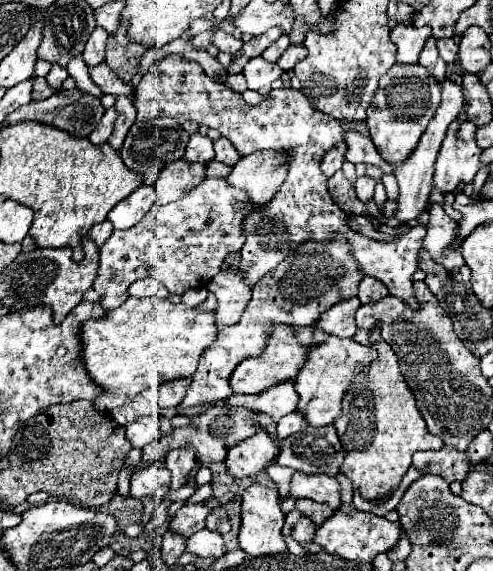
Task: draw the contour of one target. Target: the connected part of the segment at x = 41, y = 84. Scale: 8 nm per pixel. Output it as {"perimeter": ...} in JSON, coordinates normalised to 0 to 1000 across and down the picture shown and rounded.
{"perimeter":[[[69,135],[69,149],[65,149],[65,173],[97,173],[101,166],[110,166],[110,156],[101,156],[101,149],[93,145],[89,135]]]}

